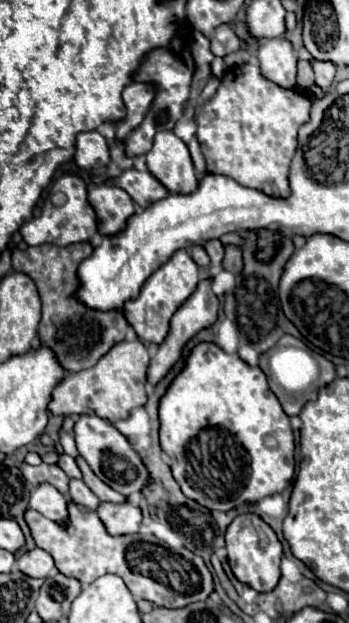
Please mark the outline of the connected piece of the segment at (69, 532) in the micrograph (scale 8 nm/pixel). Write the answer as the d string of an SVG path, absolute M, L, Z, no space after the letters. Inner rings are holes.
M71 501L67 511L67 523L55 523L39 515L39 511L25 511L25 521L29 525L31 537L35 539L35 545L53 557L59 573L73 577L83 585L93 583L105 573L113 573L127 583L135 599L147 599L161 607L185 607L193 601L207 599L207 595L213 591L213 579L207 565L201 557L187 551L185 547L169 549L155 543L155 539L151 541L149 537L143 537L141 533L117 537L107 535L107 529L95 511L79 507Z

